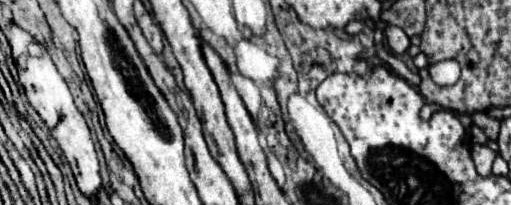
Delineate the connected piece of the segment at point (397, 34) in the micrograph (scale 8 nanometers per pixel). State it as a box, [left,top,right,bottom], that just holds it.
[386,27,410,55]

